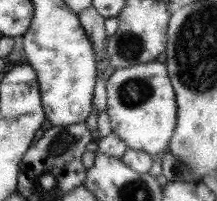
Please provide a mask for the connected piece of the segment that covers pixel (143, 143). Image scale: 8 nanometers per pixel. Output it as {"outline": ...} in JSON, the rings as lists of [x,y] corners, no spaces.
{"outline":[[[164,61],[134,64],[126,69],[116,69],[107,80],[107,108],[112,133],[116,134],[126,148],[160,155],[171,144],[178,117],[175,86],[172,84]]]}

